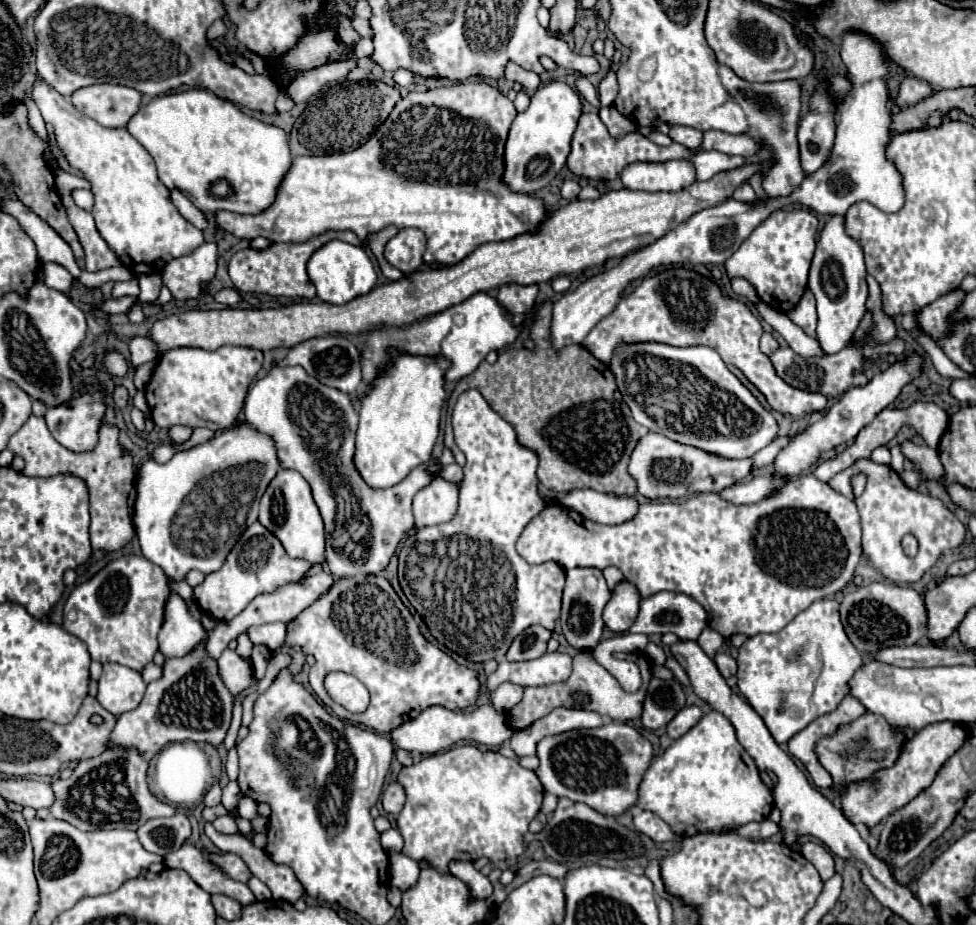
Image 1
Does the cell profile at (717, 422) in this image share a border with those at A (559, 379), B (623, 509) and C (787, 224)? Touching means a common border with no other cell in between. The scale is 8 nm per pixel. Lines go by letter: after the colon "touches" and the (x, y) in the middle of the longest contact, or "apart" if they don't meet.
A: touches (625, 401)
B: apart
C: apart

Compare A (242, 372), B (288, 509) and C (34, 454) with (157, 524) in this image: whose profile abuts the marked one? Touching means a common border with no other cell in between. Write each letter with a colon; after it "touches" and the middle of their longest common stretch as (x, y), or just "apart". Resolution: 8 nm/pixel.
A: touches (229, 427)
B: touches (264, 492)
C: touches (134, 502)

